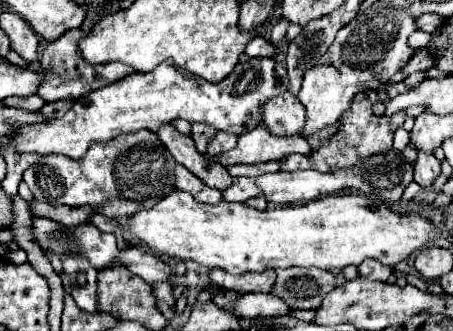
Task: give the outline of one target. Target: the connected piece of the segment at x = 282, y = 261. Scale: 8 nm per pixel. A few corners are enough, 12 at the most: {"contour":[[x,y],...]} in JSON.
{"contour":[[173,190],[129,216],[159,256],[231,274],[403,262],[423,216],[331,194],[267,208]]}

